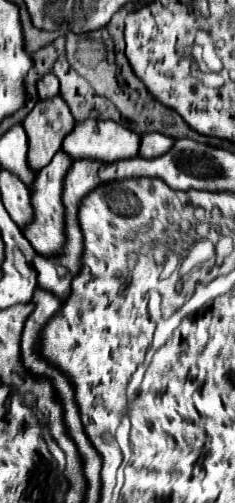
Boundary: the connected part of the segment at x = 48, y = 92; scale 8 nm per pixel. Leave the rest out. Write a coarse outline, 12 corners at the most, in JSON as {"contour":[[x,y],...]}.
{"contour":[[54,74],[38,80],[38,96],[60,94],[60,82]]}

